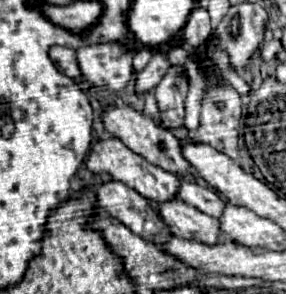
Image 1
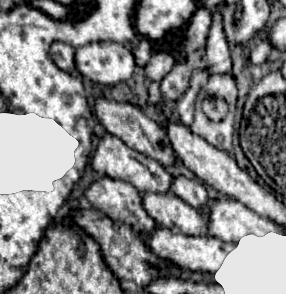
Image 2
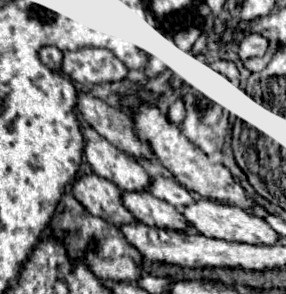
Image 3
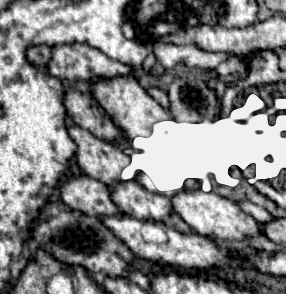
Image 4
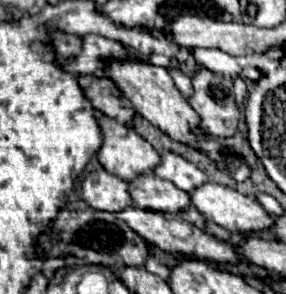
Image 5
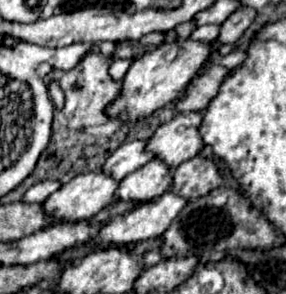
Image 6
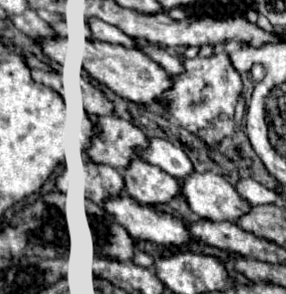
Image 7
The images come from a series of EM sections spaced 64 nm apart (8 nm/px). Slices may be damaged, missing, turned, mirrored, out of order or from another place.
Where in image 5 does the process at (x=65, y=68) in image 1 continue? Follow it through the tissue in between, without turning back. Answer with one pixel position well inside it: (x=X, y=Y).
(x=70, y=47)

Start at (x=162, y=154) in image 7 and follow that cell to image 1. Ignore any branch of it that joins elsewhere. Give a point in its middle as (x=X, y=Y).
(x=201, y=197)

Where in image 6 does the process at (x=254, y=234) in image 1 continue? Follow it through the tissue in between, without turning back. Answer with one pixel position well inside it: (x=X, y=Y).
(x=85, y=194)

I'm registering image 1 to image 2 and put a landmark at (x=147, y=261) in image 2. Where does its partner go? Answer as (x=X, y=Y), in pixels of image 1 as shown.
(x=150, y=261)

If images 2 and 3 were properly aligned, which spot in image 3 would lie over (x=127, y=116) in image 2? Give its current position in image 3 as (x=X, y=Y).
(x=115, y=119)

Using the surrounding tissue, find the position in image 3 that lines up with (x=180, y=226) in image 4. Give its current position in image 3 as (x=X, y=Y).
(x=183, y=229)

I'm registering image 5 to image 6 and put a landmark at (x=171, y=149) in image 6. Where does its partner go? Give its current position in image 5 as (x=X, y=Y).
(x=122, y=157)

